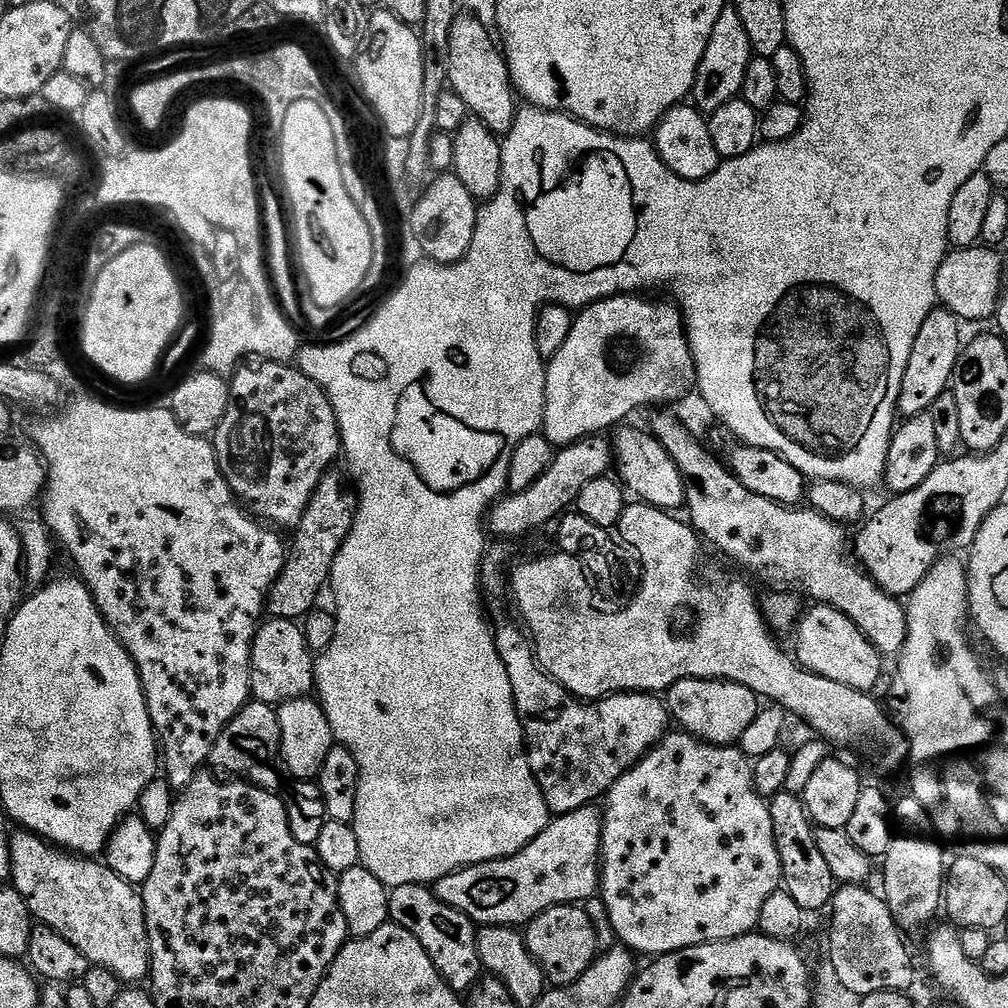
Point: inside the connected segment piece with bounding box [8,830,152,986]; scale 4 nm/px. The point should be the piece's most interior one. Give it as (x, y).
(87, 903)

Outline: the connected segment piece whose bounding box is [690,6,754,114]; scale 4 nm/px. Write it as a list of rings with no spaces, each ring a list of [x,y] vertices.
[[[733,6],[724,8],[714,26],[714,34],[710,34],[710,46],[706,46],[706,54],[702,54],[702,62],[698,66],[696,81],[690,93],[695,107],[710,114],[721,106],[726,106],[726,102],[737,99],[746,82],[746,70],[753,55],[750,37],[738,10]]]

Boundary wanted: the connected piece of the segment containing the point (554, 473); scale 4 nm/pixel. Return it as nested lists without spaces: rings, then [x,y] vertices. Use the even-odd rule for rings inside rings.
[[[603,435],[590,436],[577,444],[565,444],[553,455],[550,466],[534,486],[526,486],[521,492],[509,491],[492,505],[486,524],[496,536],[526,536],[536,532],[552,519],[563,517],[575,505],[576,496],[594,478],[605,475],[613,467],[614,453],[611,443]]]

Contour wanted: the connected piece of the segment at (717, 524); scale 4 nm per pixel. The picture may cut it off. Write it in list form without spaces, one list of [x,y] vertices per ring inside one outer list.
[[[660,410],[656,417],[652,420],[650,425],[650,431],[656,440],[664,449],[666,454],[670,454],[670,458],[674,458],[674,462],[678,466],[680,473],[684,475],[686,481],[686,516],[690,521],[693,528],[705,541],[708,540],[721,552],[724,556],[729,556],[736,564],[741,564],[744,568],[749,568],[754,575],[760,580],[769,580],[772,584],[793,584],[796,588],[805,588],[810,595],[813,596],[813,601],[821,604],[828,604],[834,610],[838,610],[842,614],[846,614],[846,618],[850,618],[850,622],[854,622],[854,626],[858,626],[858,630],[862,630],[862,634],[866,639],[874,645],[881,654],[885,657],[895,657],[904,648],[906,642],[906,636],[908,634],[908,614],[905,605],[901,603],[895,596],[891,596],[886,590],[882,590],[882,586],[878,586],[878,582],[874,582],[874,578],[868,572],[864,571],[859,560],[850,551],[850,532],[843,524],[837,524],[835,520],[823,515],[821,512],[817,512],[808,506],[789,506],[786,504],[779,504],[778,502],[771,500],[770,498],[762,498],[762,494],[754,494],[750,490],[746,490],[746,486],[742,486],[742,482],[734,473],[732,473],[731,467],[723,459],[720,460],[711,452],[710,449],[704,448],[704,444],[695,436],[694,433],[688,432],[688,428],[679,420],[678,417],[672,413],[672,410]]]

